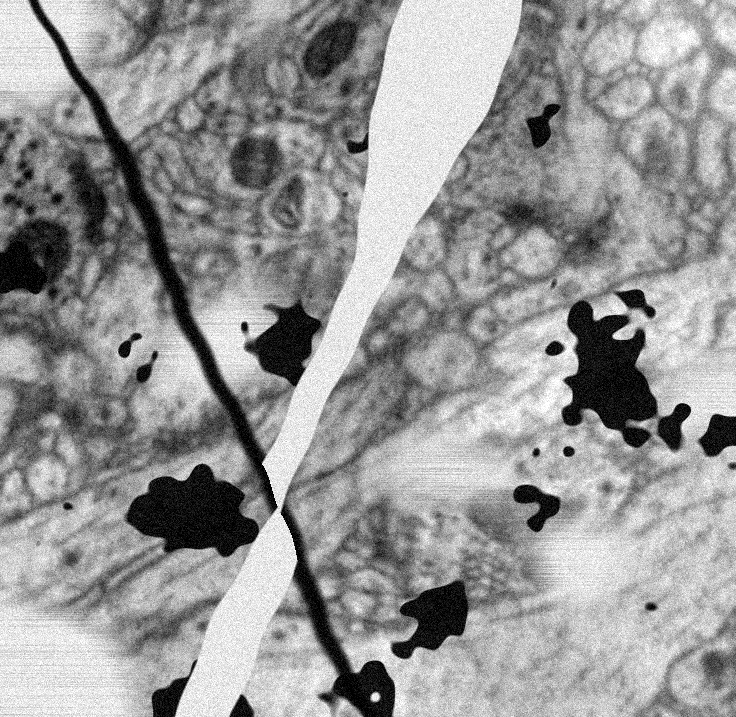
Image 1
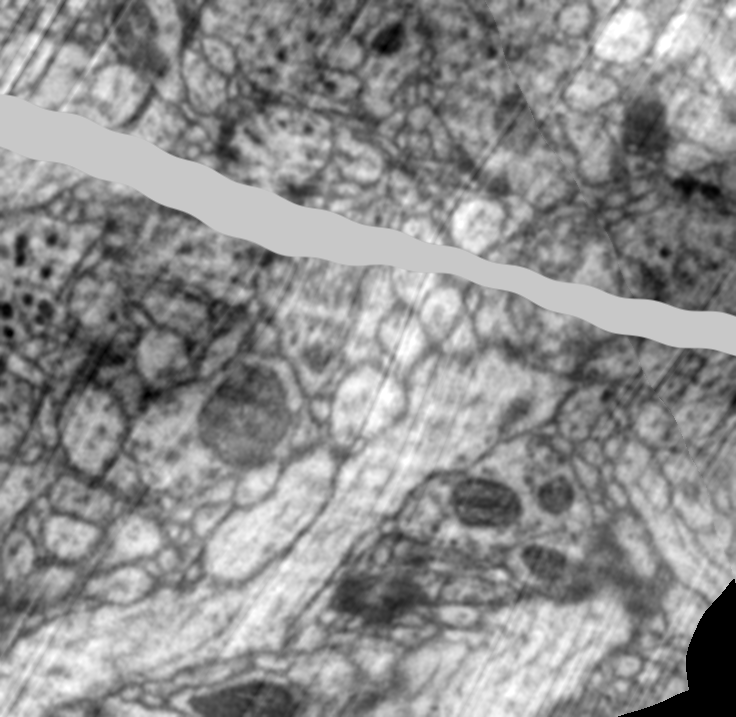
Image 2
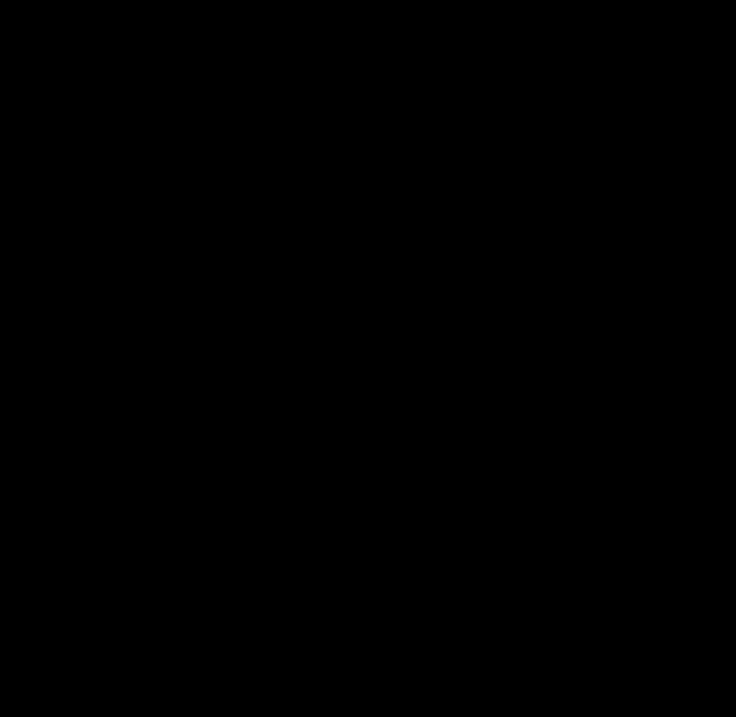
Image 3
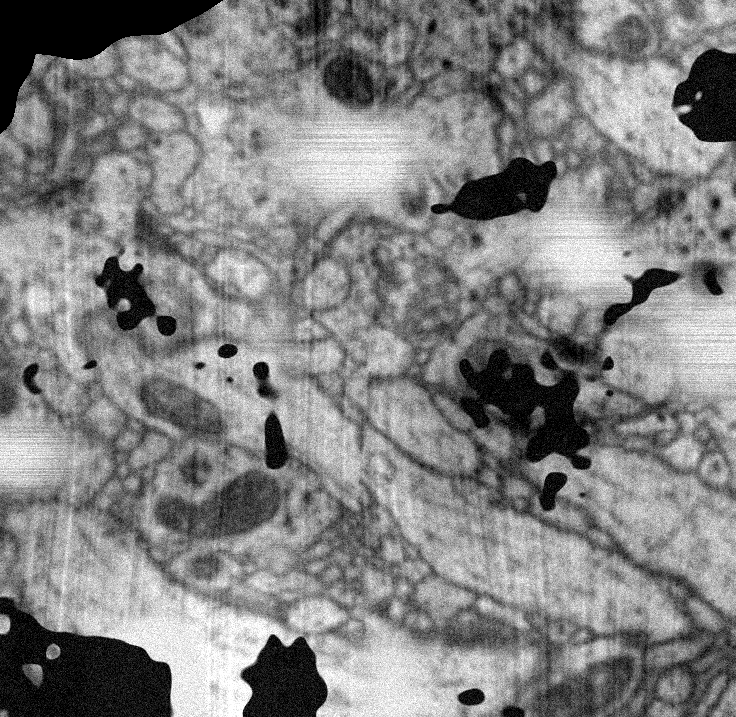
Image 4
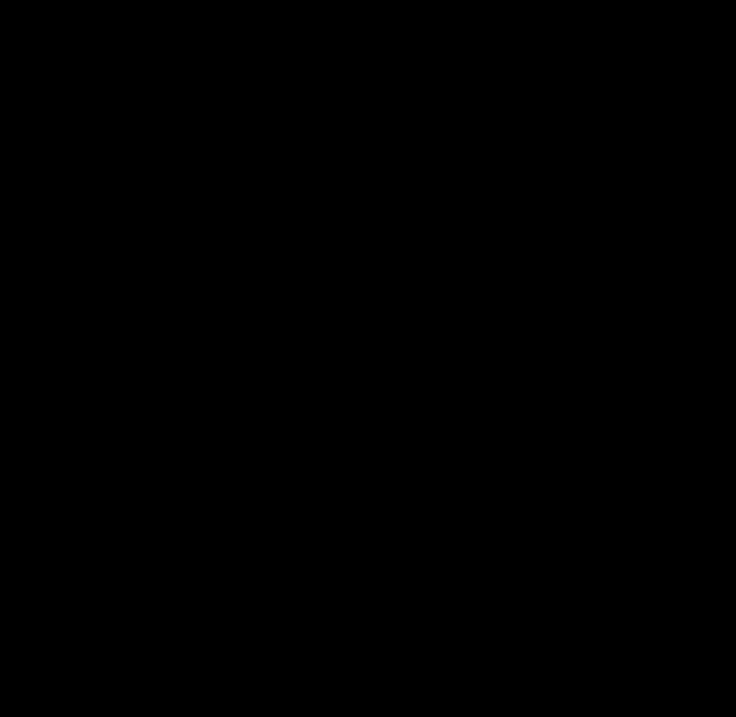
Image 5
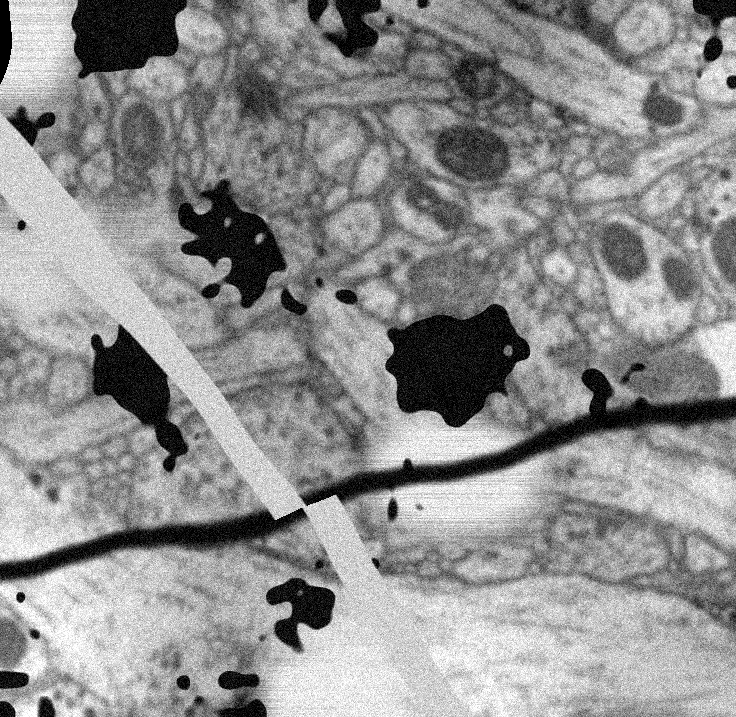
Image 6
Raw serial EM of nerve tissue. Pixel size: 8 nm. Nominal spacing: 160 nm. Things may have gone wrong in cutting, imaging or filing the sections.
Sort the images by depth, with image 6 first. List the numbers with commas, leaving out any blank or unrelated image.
6, 1, 4, 2

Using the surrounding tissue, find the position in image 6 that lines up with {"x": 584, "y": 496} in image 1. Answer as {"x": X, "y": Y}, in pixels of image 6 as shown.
{"x": 155, "y": 516}

